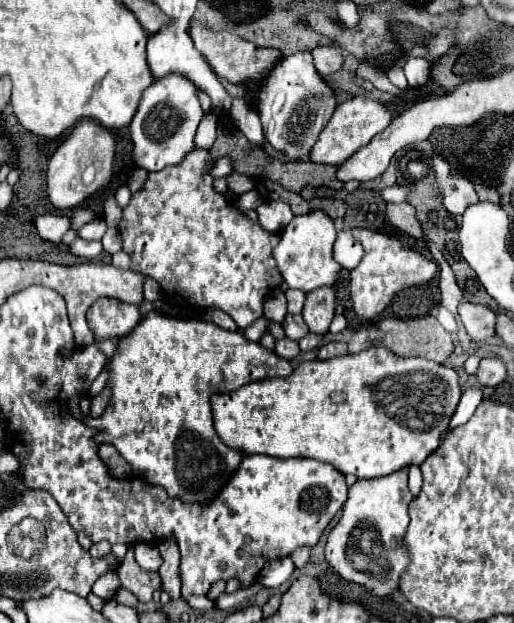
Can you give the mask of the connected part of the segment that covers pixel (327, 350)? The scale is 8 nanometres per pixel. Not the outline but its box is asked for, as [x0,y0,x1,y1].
[319,342,347,360]

